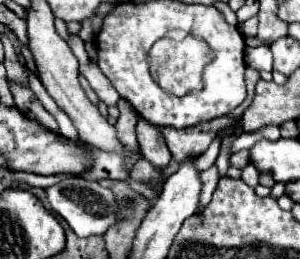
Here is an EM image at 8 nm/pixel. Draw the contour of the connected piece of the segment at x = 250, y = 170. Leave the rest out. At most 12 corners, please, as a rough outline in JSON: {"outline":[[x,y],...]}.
{"outline":[[252,163],[244,167],[242,179],[246,185],[258,185],[258,171]]}

